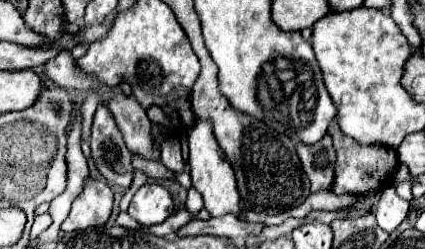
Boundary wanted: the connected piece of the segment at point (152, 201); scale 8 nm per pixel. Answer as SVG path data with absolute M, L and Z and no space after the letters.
M148 183L136 191L130 201L128 215L142 225L162 223L174 211L170 191L160 183Z

